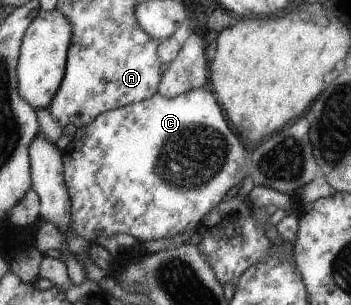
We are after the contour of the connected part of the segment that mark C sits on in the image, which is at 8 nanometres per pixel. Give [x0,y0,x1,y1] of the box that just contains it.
[62,88,249,245]

